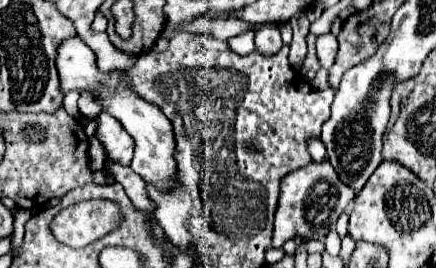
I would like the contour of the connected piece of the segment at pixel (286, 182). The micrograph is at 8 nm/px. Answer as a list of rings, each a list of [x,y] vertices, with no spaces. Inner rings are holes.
[[[324,159],[320,163],[312,161],[306,167],[290,171],[280,183],[280,199],[276,209],[274,221],[274,247],[282,247],[290,237],[308,237],[308,239],[322,239],[330,231],[332,223],[340,217],[340,213],[350,205],[354,199],[354,189],[340,183],[338,173],[332,169],[330,161]]]

